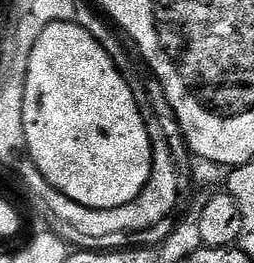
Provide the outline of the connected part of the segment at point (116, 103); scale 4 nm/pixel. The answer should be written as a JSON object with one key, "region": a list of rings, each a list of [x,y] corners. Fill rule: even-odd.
{"region":[[[73,21],[51,23],[31,51],[27,83],[23,95],[23,131],[29,158],[55,189],[75,204],[88,209],[114,209],[131,203],[149,181],[153,166],[147,127],[127,79],[115,67],[111,55],[103,51],[96,36]]]}

